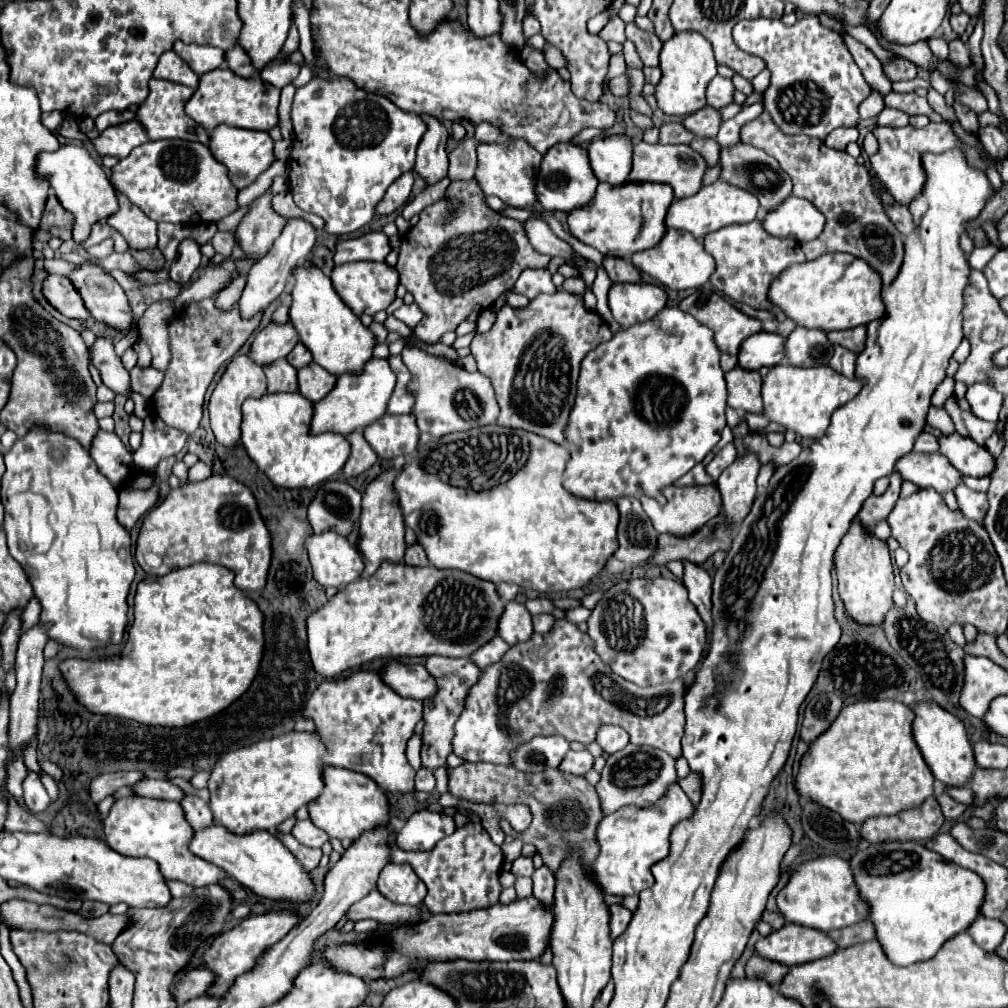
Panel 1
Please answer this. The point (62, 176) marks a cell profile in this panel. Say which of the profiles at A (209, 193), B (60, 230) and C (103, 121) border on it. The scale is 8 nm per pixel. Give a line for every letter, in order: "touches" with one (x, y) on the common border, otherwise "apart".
A: touches (113, 186)
B: touches (66, 210)
C: apart

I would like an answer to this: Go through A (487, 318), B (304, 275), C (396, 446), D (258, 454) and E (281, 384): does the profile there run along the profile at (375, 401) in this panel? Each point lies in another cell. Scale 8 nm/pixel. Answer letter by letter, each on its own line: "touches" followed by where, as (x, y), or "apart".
A: apart
B: touches (359, 372)
C: touches (373, 422)
D: touches (321, 433)
E: apart

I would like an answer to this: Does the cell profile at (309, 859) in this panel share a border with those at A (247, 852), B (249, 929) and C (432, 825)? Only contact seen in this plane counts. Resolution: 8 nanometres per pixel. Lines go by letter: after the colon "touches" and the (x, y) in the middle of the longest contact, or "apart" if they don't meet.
A: touches (291, 852)
B: apart
C: apart

